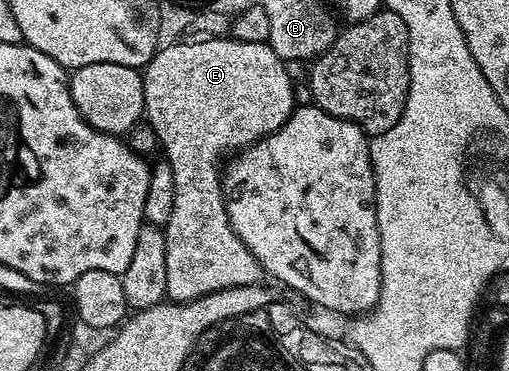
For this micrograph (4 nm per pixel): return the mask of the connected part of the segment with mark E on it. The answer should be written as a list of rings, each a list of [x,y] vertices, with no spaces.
[[[233,37],[195,38],[191,43],[177,41],[159,46],[158,52],[152,57],[152,61],[142,71],[142,88],[144,89],[144,105],[146,106],[144,119],[156,133],[161,154],[166,154],[163,155],[165,162],[172,165],[172,177],[176,181],[176,205],[172,205],[172,217],[167,221],[164,228],[166,232],[166,252],[168,253],[166,299],[172,303],[187,303],[193,299],[204,297],[208,293],[216,293],[220,289],[252,285],[263,278],[264,272],[261,265],[256,261],[256,257],[252,257],[248,245],[244,245],[244,241],[240,241],[240,237],[234,232],[228,221],[226,192],[222,185],[223,172],[220,170],[220,164],[223,162],[222,154],[225,151],[231,150],[230,152],[233,152],[235,149],[245,149],[252,143],[259,143],[261,139],[266,138],[276,129],[280,129],[280,125],[284,125],[284,121],[288,121],[288,117],[293,113],[296,106],[296,100],[294,100],[295,80],[290,79],[288,73],[285,72],[283,59],[272,50],[269,42],[249,43]]]

